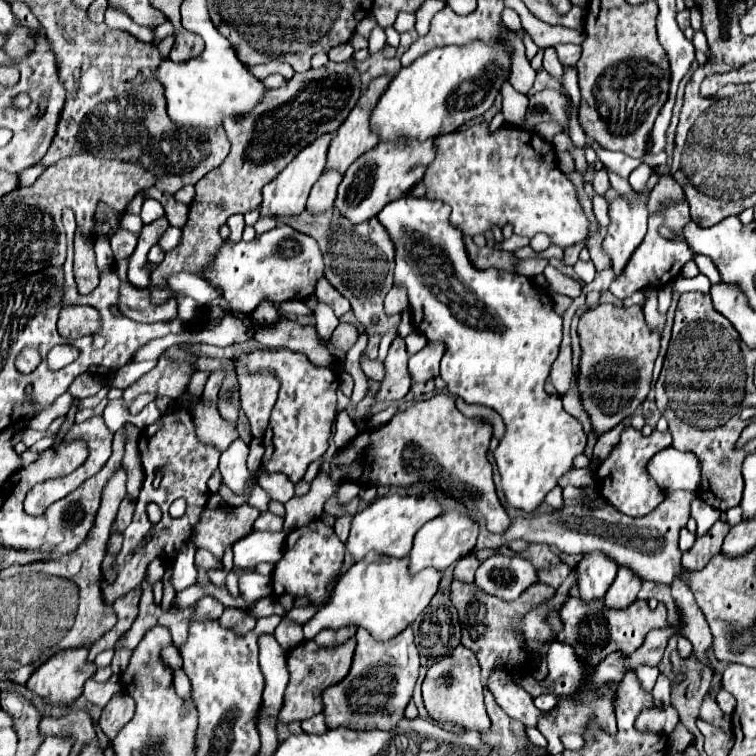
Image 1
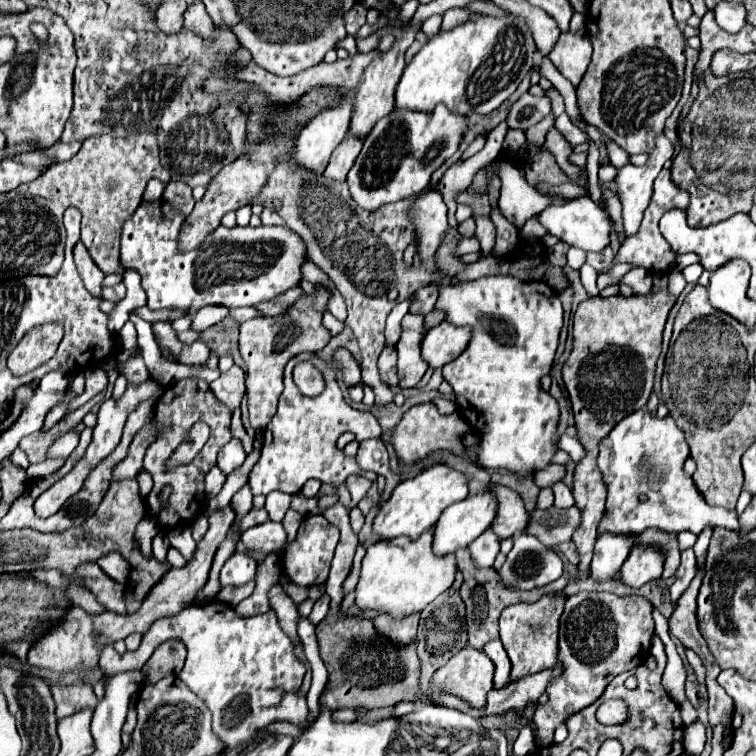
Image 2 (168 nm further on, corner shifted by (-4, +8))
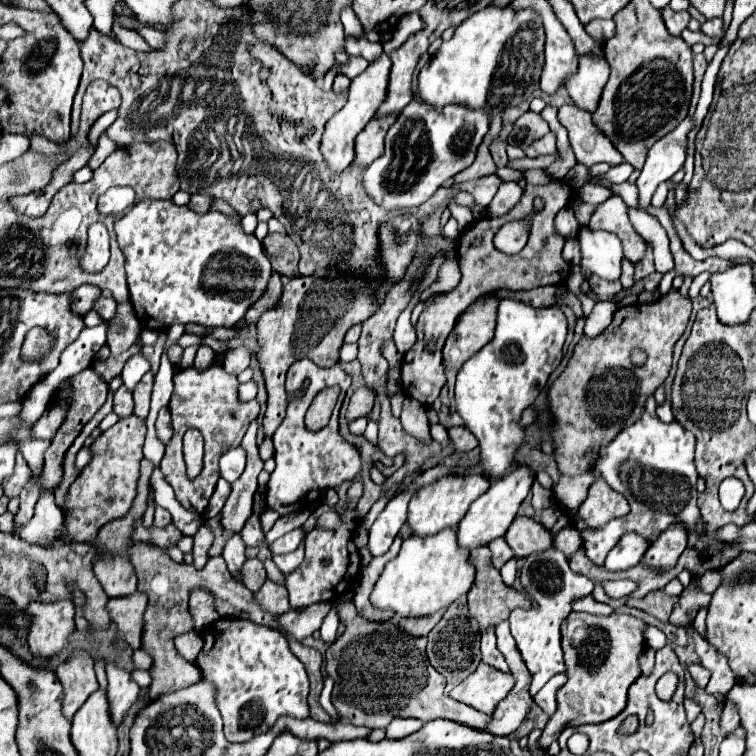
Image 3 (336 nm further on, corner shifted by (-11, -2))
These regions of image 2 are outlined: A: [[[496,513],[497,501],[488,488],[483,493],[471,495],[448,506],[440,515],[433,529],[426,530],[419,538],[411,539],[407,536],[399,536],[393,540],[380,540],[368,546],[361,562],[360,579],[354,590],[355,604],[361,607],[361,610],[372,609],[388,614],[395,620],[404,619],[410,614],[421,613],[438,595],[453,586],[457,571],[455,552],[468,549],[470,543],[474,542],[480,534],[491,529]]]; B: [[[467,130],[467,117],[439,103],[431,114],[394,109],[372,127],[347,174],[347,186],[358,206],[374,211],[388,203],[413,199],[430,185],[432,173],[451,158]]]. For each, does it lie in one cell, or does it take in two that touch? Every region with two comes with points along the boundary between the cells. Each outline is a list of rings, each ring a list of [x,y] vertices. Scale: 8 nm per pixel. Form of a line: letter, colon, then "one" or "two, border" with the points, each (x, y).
A: two, border (433, 529), (432, 552), (436, 555), (454, 554)
B: one

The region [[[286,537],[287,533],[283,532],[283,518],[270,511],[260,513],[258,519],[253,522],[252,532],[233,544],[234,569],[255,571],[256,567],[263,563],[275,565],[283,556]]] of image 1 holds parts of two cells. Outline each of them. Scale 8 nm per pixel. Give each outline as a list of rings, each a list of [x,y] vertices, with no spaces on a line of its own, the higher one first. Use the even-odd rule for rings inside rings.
[[[267,511],[260,513],[258,519],[253,522],[253,529],[259,531],[280,532],[283,531],[283,518]]]
[[[252,530],[233,544],[234,569],[255,571],[263,563],[281,560],[287,533]]]

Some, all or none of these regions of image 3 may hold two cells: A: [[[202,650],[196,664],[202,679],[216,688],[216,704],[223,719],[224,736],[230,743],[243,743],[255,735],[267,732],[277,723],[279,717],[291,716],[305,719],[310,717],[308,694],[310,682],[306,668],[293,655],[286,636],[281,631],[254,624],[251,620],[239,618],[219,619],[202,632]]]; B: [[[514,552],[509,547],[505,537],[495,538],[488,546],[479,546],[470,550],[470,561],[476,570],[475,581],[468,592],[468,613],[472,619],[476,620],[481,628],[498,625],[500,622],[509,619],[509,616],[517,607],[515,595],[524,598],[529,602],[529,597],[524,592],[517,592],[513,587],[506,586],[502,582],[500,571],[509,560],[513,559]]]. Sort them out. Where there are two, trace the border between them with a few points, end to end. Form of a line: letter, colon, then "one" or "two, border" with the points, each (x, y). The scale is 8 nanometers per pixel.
A: one
B: two, border (488, 546), (491, 553), (491, 563), (500, 570)

